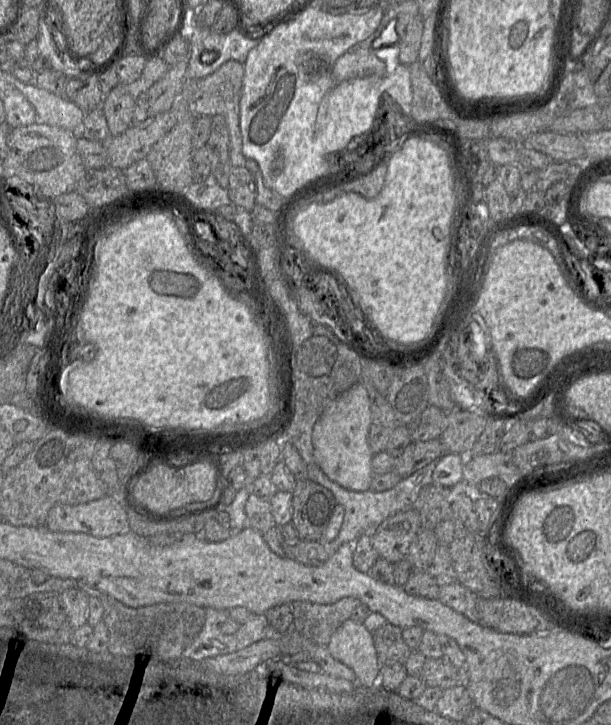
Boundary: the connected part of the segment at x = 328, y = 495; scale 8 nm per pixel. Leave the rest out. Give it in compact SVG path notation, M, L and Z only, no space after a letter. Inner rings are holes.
M297 480L292 494L291 523L301 541L322 541L337 504L334 494L310 480Z

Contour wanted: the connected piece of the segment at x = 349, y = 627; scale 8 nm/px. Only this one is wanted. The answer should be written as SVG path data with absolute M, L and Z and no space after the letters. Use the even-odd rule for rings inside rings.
M345 620L332 634L328 652L356 675L357 684L375 688L379 681L380 661L377 657L373 633L363 623Z

